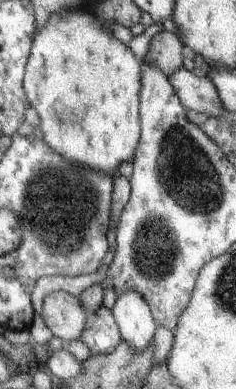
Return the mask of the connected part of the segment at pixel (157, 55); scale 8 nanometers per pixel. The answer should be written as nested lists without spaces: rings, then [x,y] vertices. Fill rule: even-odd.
[[[162,30],[151,39],[143,59],[170,77],[183,67],[182,47],[176,34]]]

